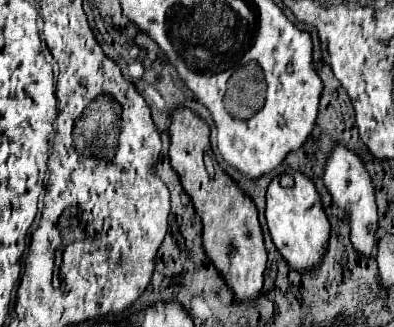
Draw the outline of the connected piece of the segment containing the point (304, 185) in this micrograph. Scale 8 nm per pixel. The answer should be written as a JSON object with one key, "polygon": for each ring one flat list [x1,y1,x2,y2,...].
{"polygon":[[287,167,287,175,293,175,293,187,283,187,279,177,271,179,267,187,267,225,271,239,285,261,297,271,315,269,327,249,329,239,329,219,321,205,321,195,315,189,311,177,303,171]]}

